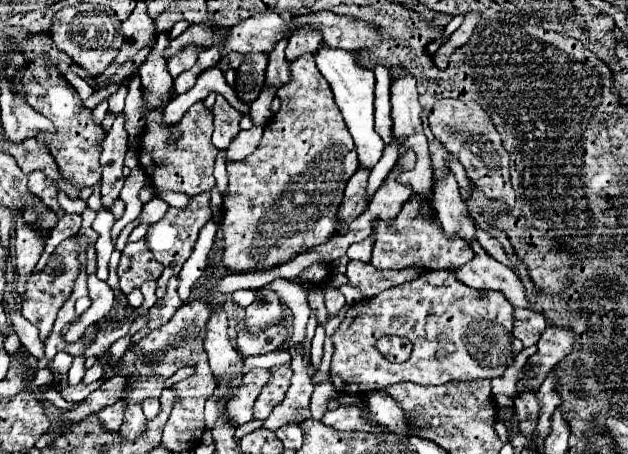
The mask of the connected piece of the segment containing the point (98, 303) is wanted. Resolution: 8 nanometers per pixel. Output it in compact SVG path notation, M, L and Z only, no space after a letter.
M91 274L91 276L87 278L87 286L89 286L89 298L93 300L93 304L91 304L91 308L89 308L87 312L83 312L83 314L79 316L79 320L73 324L73 332L69 330L69 332L65 334L65 340L67 340L67 342L79 340L79 338L83 336L83 332L85 332L91 324L97 324L103 316L107 316L107 314L111 312L111 304L113 304L113 292L111 292L111 288L109 288L105 282L101 282L95 274Z

